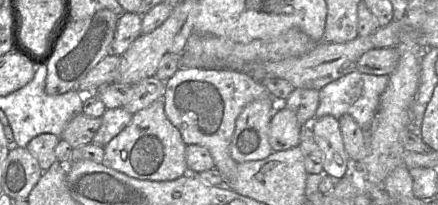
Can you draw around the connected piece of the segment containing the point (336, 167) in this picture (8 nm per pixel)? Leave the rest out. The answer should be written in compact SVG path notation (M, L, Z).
M325 115L311 122L314 139L324 155L324 172L333 179L343 178L350 169L350 158L347 155L339 120Z

